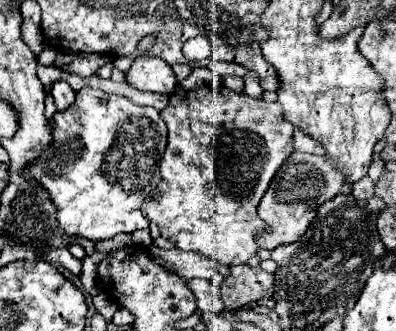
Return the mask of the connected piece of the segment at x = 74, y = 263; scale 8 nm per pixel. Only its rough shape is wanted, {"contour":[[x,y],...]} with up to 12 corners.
{"contour":[[67,248],[53,250],[45,256],[49,264],[63,266],[81,276],[81,260],[73,258]]}

